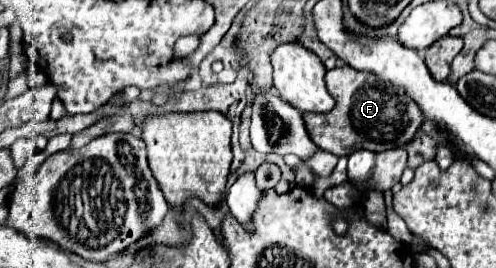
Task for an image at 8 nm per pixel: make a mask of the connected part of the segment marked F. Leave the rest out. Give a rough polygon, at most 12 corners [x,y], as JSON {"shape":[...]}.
{"shape":[[350,65],[328,71],[336,109],[304,113],[322,151],[380,153],[426,121],[406,89]]}

